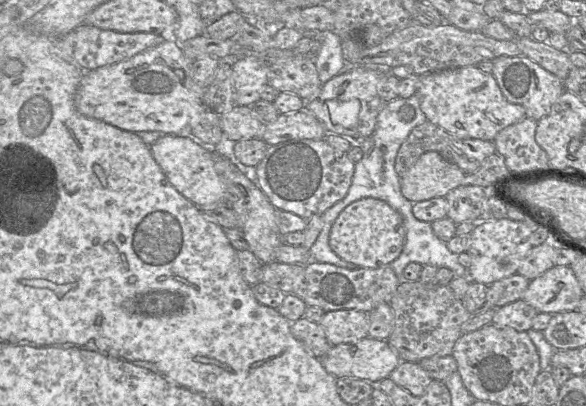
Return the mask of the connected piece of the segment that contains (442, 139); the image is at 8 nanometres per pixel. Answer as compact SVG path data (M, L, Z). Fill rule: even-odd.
M427 120L415 127L400 146L395 159L397 175L400 178L404 176L417 159L429 151L438 152L446 160L457 165L465 174L471 174L481 167L486 158L496 153L496 148L493 141L458 138Z

